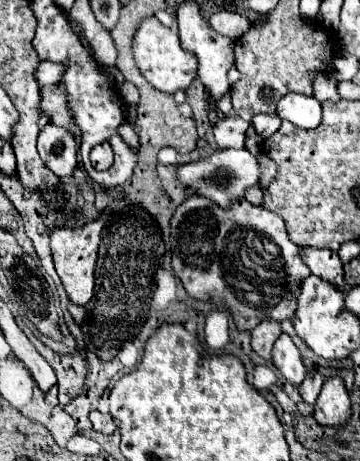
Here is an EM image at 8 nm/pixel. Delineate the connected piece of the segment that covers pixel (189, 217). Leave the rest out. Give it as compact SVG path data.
M189 195L171 217L169 245L173 273L183 283L185 291L193 299L211 301L213 305L225 307L231 313L239 331L253 331L255 325L259 325L263 319L291 319L297 309L301 283L311 275L301 257L301 249L287 237L283 217L263 207L251 205L245 199L237 201L231 209L223 211L205 197Z

